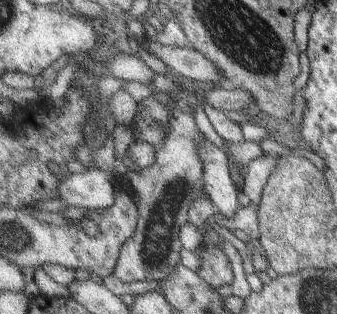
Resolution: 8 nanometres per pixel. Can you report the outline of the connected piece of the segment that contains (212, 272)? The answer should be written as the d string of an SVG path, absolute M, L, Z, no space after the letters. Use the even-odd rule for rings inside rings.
M201 244L195 251L199 255L199 267L194 272L212 290L217 290L222 285L230 285L233 273L229 261L218 245Z

